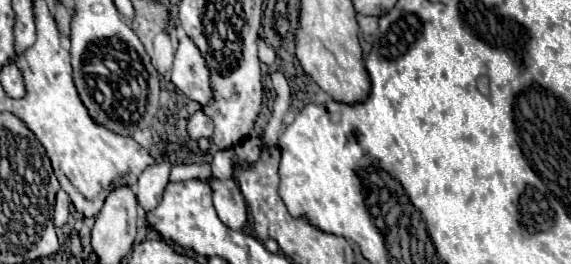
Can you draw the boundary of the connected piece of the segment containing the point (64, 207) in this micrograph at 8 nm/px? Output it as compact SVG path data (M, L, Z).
M58 191L56 195L56 205L54 205L54 225L62 227L68 219L68 209L70 209L70 197L66 191Z

